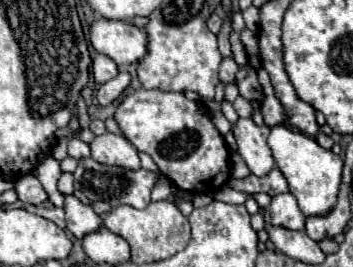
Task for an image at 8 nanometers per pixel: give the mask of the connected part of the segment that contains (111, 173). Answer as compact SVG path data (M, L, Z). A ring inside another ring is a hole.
M91 157L79 159L79 165L75 169L75 191L81 191L89 201L107 201L113 209L119 205L131 205L135 209L147 207L151 201L151 187L155 185L155 175L151 171L139 169L139 171L129 171L123 167L109 167L93 161Z

